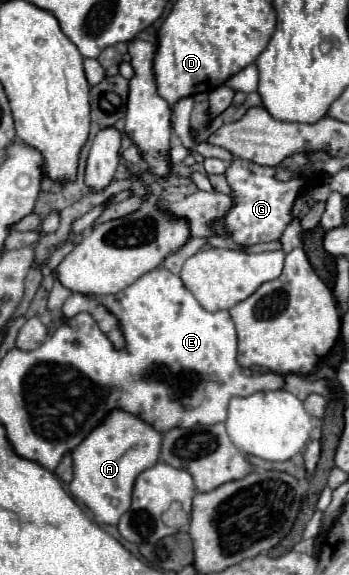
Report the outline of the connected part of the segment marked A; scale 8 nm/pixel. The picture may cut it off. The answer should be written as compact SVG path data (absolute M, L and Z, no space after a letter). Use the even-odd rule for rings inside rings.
M109 415L97 431L71 451L73 457L73 481L69 485L71 493L93 513L95 521L101 525L117 525L119 517L131 507L131 491L137 475L159 461L161 439L153 427L137 423L133 415Z

